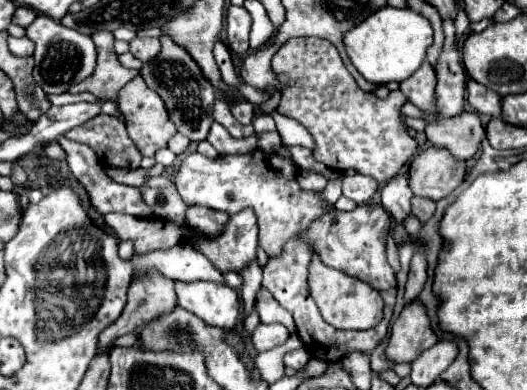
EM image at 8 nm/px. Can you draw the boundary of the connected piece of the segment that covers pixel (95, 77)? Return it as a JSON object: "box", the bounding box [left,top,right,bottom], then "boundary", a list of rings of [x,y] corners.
{"box":[69,33,137,101],"boundary":[[[93,33],[97,45],[97,67],[93,75],[85,81],[73,85],[69,93],[89,91],[95,97],[109,97],[111,101],[117,99],[117,93],[137,75],[137,71],[125,69],[113,51],[113,35],[111,33]]]}

